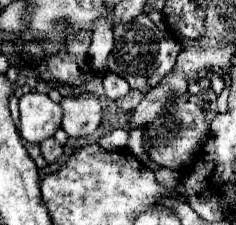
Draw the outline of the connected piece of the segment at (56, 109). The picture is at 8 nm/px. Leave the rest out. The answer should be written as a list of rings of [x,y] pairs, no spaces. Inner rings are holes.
[[[30,92],[20,98],[20,122],[26,130],[26,140],[40,144],[46,138],[54,136],[60,128],[62,106],[54,102],[48,94]]]

